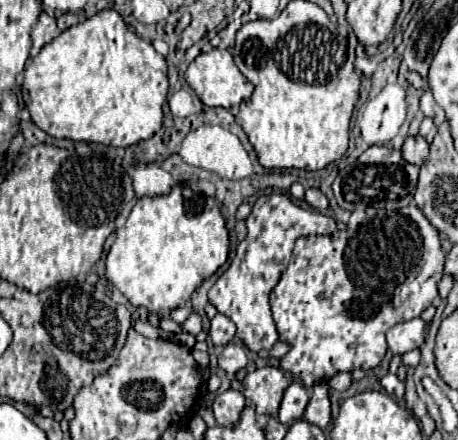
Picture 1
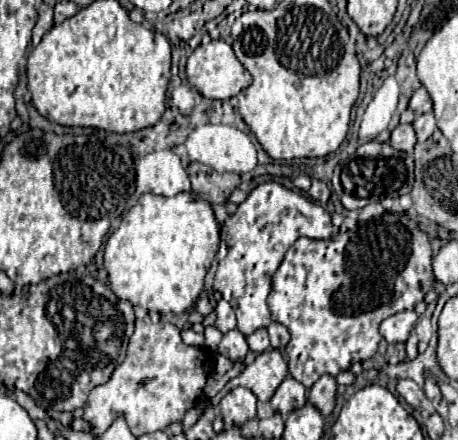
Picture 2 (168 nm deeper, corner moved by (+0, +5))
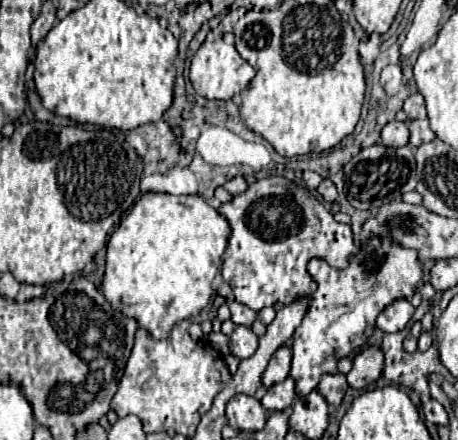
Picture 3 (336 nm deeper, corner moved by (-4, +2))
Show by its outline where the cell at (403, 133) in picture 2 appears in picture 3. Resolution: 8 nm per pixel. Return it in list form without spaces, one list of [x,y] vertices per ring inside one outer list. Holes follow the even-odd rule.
[[[390,121],[380,135],[380,143],[384,147],[402,147],[408,143],[408,127],[402,121]]]

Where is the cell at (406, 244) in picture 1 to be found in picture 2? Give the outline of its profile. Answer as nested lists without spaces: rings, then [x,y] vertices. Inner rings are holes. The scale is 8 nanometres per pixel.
[[[386,212],[376,220],[362,222],[356,234],[342,230],[328,240],[298,238],[272,276],[272,290],[268,296],[272,320],[284,324],[292,336],[286,346],[290,374],[302,382],[306,390],[310,390],[320,376],[336,376],[338,372],[348,370],[354,362],[370,360],[382,340],[378,332],[380,322],[396,312],[414,310],[414,306],[424,300],[426,292],[432,290],[434,284],[436,278],[432,274],[430,238],[424,230],[420,230],[418,222],[406,214]]]

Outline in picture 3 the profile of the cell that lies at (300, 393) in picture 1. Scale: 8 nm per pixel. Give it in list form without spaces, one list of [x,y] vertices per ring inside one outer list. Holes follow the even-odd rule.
[[[286,377],[286,381],[280,381],[272,387],[268,387],[260,399],[262,407],[268,411],[284,411],[292,405],[296,397],[296,385],[292,377]]]

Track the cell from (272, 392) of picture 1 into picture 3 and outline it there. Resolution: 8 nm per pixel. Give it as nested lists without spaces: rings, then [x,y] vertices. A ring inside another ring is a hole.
[[[278,347],[276,353],[272,355],[264,375],[262,375],[262,385],[264,387],[270,387],[272,383],[280,383],[288,377],[290,373],[290,361],[292,361],[292,351],[290,347]]]

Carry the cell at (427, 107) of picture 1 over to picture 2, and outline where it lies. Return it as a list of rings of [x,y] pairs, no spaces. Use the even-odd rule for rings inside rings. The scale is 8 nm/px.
[[[418,88],[408,104],[416,114],[424,114],[424,112],[432,112],[432,100],[428,96],[428,92],[424,88]]]

